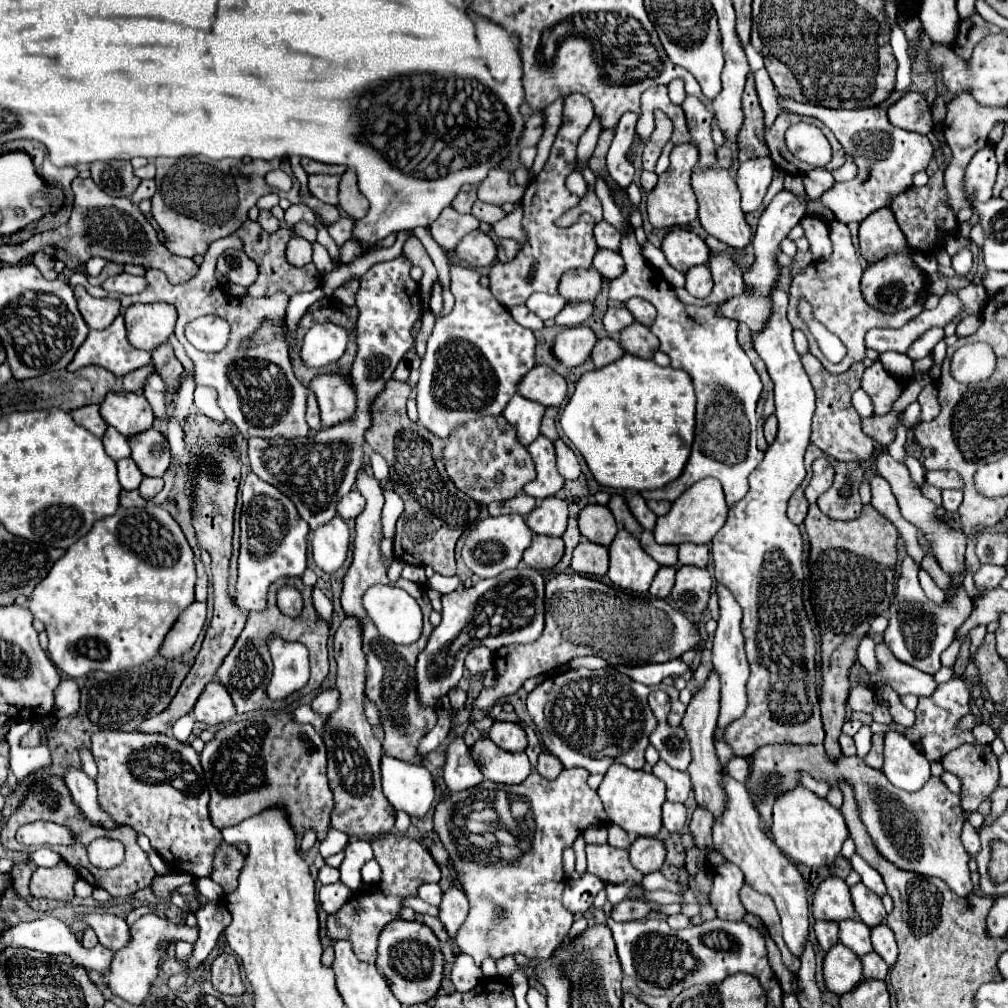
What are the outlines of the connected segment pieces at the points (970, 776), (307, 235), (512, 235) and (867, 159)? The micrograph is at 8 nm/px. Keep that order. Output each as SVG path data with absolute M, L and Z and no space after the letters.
M964 745L954 749L944 757L942 767L960 779L964 811L976 811L978 805L998 787L998 757L990 747Z
M300 221L298 225L294 225L294 235L300 235L300 237L304 237L304 239L308 239L310 243L316 243L316 229L312 227L312 225L308 225L308 223L304 223L304 221Z
M516 203L516 209L514 209L508 217L504 217L502 221L494 223L492 229L494 229L494 233L496 233L498 237L514 239L514 241L518 241L520 245L524 245L524 241L526 241L526 233L524 233L524 227L522 227L520 219L522 219L522 205Z
M780 99L780 107L790 113L810 115L820 119L846 149L846 155L858 165L858 175L854 181L836 183L830 191L826 191L820 201L832 209L838 221L864 221L870 213L886 207L888 197L894 193L902 193L912 187L912 175L928 167L932 159L932 145L926 135L912 133L890 125L886 109L882 107L864 107L864 109L826 109L820 105L804 105L790 99Z

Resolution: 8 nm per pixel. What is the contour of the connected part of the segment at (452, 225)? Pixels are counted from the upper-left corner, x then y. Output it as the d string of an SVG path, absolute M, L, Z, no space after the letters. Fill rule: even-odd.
M452 207L444 209L440 217L430 225L430 233L434 241L444 247L446 251L454 251L454 247L460 243L460 239L472 231L476 231L480 221L474 215L462 215L456 213Z

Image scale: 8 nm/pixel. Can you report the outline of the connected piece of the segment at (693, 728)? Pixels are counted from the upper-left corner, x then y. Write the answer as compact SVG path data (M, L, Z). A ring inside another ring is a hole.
M710 673L706 685L692 697L692 701L686 709L686 715L682 719L682 727L684 727L690 747L692 747L692 763L688 767L688 775L694 785L696 801L700 807L708 809L714 817L718 817L724 811L724 791L720 787L722 765L720 765L720 761L716 757L716 749L714 749L714 729L716 729L716 721L718 721L718 709L720 709L720 681L718 681L716 673Z

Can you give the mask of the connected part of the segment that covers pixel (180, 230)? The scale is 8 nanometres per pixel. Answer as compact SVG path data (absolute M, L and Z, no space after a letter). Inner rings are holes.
M158 157L154 161L156 165L156 193L152 197L152 217L156 219L158 227L166 235L166 247L174 255L180 257L196 257L204 255L212 241L228 237L230 233L238 231L240 225L248 217L248 209L256 205L256 201L270 193L272 189L264 183L264 175L272 171L276 165L278 169L284 169L292 181L294 187L286 193L286 199L290 203L304 203L308 205L316 215L322 217L324 225L332 225L340 219L340 211L334 205L326 205L318 201L316 197L302 197L300 195L300 183L292 175L288 159L278 161L250 161L248 165L240 165L240 161L222 159L222 161L208 161L208 157ZM238 165L240 175L232 175L230 167Z

